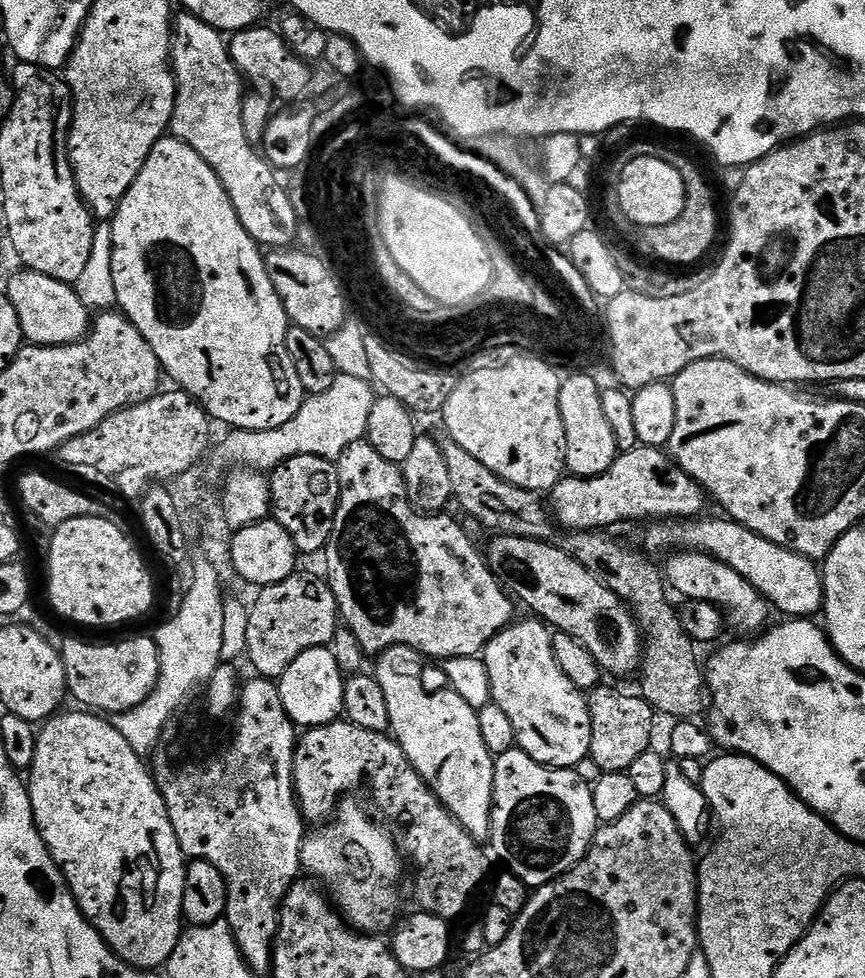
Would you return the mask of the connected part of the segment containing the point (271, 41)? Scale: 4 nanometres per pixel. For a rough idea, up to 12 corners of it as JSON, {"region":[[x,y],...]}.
{"region":[[275,27],[231,33],[240,75],[299,101],[311,67]]}

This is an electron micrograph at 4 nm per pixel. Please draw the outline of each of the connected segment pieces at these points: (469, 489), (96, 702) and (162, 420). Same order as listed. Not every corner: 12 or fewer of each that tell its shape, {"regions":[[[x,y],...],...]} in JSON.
{"regions":[[[443,445],[455,503],[492,534],[551,541],[537,493]],[[151,635],[60,648],[68,696],[100,714],[150,698]],[[161,390],[70,438],[61,462],[133,502],[193,471],[210,420]]]}

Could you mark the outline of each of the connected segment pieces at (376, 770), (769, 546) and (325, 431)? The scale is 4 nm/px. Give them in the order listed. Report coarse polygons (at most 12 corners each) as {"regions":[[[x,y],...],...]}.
{"regions":[[[344,718],[299,737],[305,821],[364,783],[404,816],[417,905],[449,922],[488,884],[489,853],[391,735]],[[733,520],[656,522],[649,553],[679,546],[742,574],[773,609],[824,607],[817,561]],[[337,373],[276,430],[231,429],[209,451],[218,476],[292,457],[339,460],[367,435],[373,385]]]}

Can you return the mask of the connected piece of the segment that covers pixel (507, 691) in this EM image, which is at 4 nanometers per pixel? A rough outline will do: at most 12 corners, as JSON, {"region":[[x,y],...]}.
{"region":[[539,618],[484,647],[492,703],[547,768],[589,759],[588,702]]}

